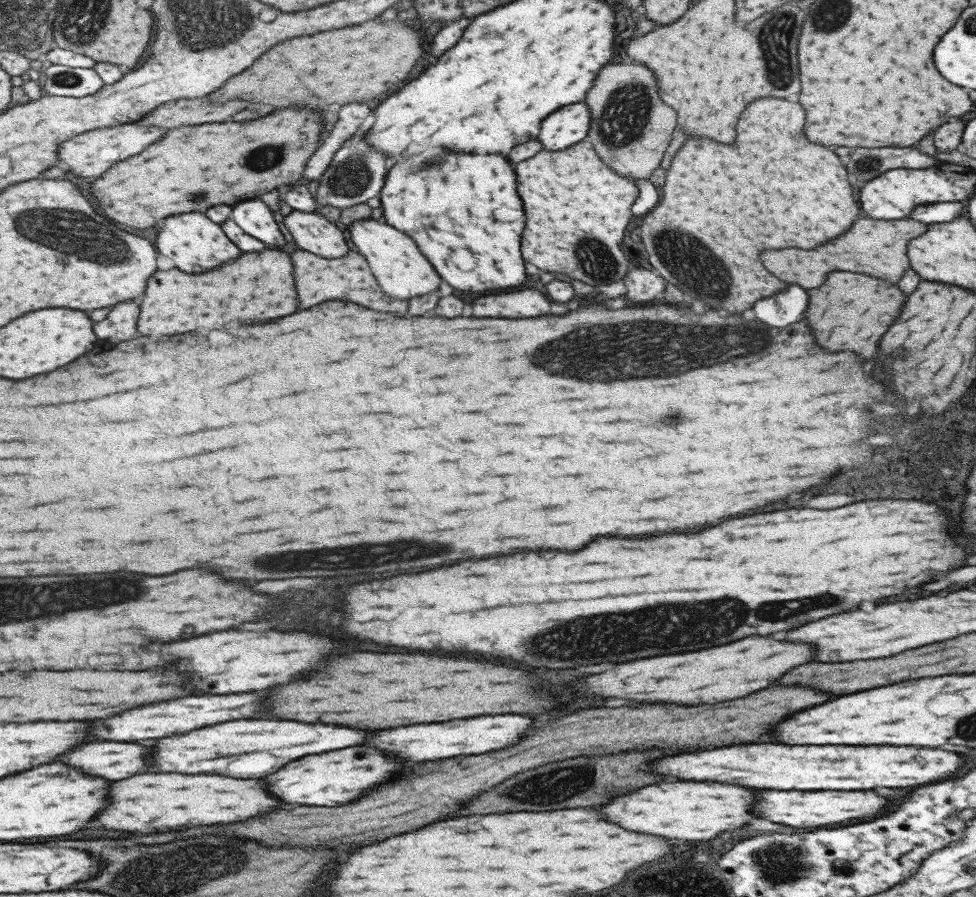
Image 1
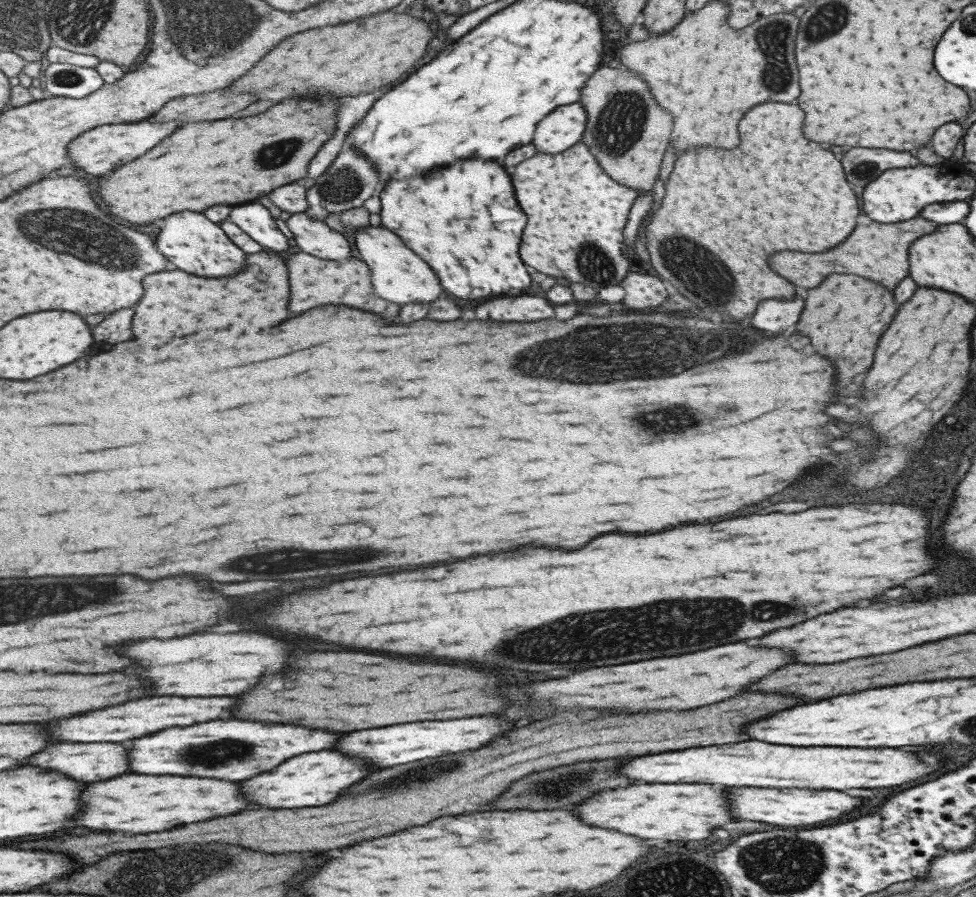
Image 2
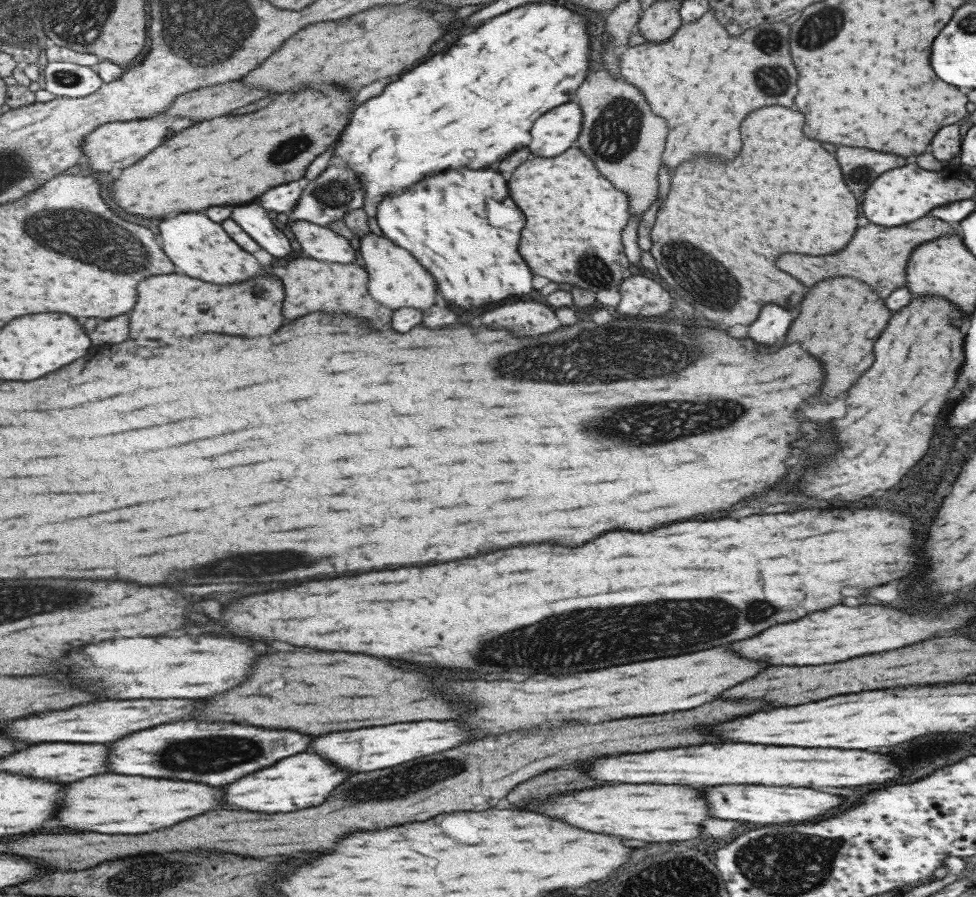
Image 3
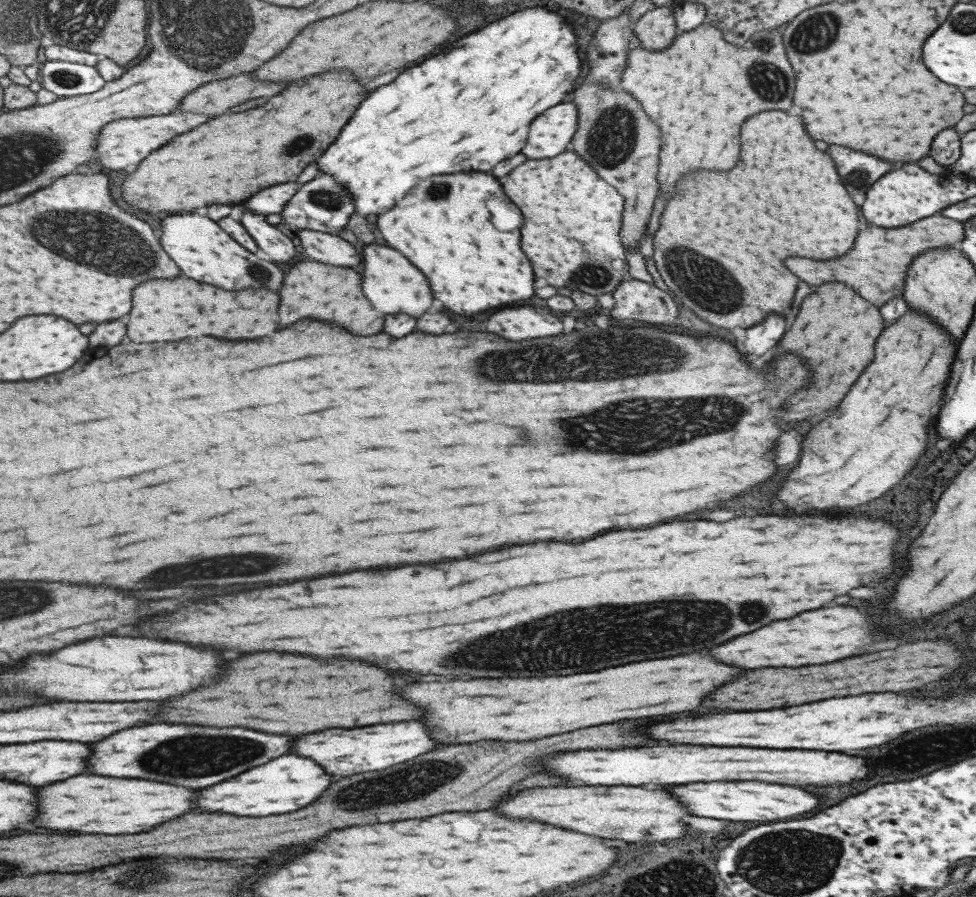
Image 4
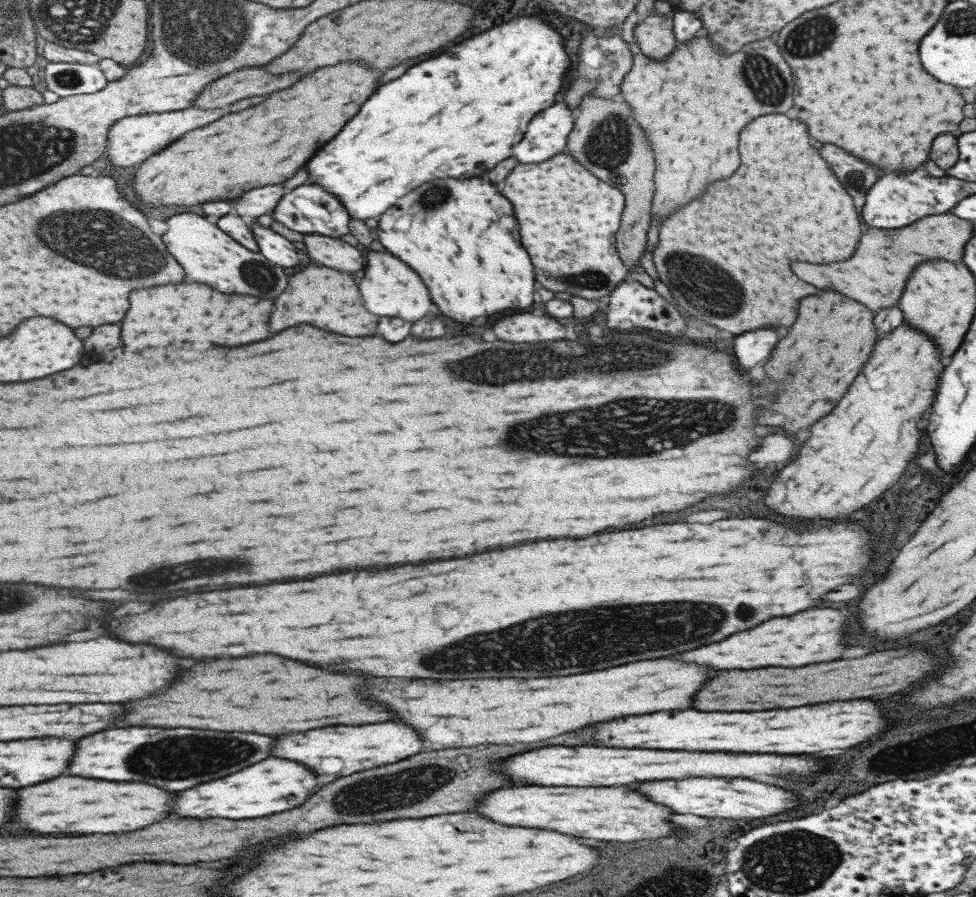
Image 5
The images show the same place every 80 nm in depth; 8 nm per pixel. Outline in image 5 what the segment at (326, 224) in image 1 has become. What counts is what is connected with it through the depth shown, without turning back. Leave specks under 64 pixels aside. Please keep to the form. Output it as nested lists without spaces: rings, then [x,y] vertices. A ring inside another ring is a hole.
[[[311,233],[303,235],[308,255],[321,264],[339,268],[345,272],[357,272],[365,268],[365,258],[361,250],[347,244],[341,238]]]

